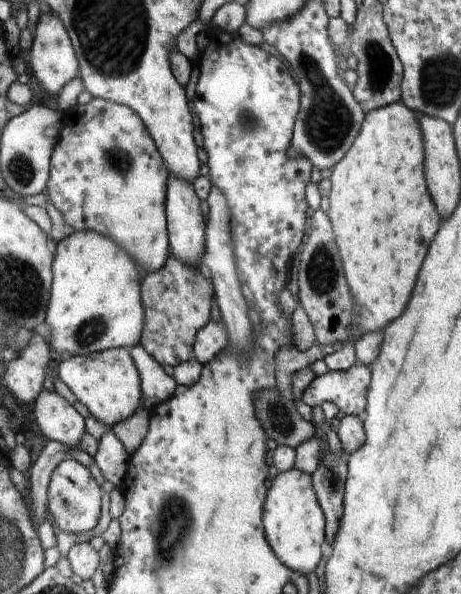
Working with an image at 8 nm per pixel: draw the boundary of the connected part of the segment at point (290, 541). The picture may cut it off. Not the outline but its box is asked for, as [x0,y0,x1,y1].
[263,467,326,576]

